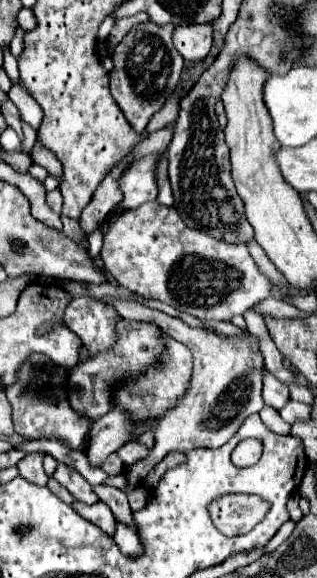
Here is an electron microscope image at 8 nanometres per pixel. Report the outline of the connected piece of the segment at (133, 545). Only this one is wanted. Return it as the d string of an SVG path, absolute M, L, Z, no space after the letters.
M118 523L118 525L116 525L114 541L118 543L118 547L120 547L126 555L140 555L140 551L142 551L142 545L140 545L140 539L138 539L136 531L134 531L132 527L128 527L126 523Z

